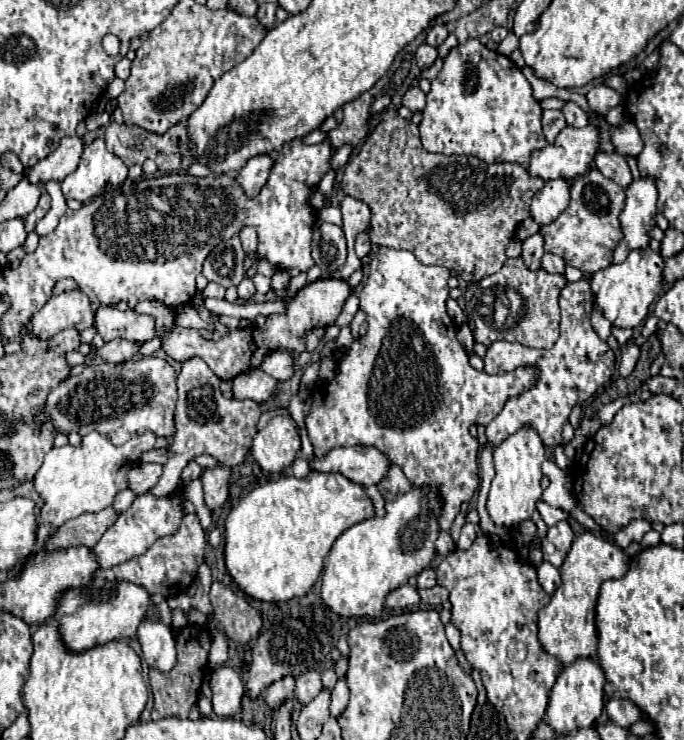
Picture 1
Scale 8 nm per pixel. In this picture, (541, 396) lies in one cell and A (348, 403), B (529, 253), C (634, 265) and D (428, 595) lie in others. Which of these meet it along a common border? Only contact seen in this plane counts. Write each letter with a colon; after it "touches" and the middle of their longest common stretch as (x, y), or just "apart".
A: touches (513, 395)
B: apart
C: touches (591, 291)
D: apart

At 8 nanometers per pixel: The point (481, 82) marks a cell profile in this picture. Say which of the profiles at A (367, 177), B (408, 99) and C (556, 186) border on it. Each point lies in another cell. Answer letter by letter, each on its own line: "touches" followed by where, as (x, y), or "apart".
A: touches (465, 154)
B: touches (425, 103)
C: apart

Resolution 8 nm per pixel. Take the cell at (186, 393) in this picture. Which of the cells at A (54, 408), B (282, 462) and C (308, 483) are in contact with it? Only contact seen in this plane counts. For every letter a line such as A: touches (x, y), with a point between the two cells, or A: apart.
A: touches (175, 405)
B: touches (250, 444)
C: apart

